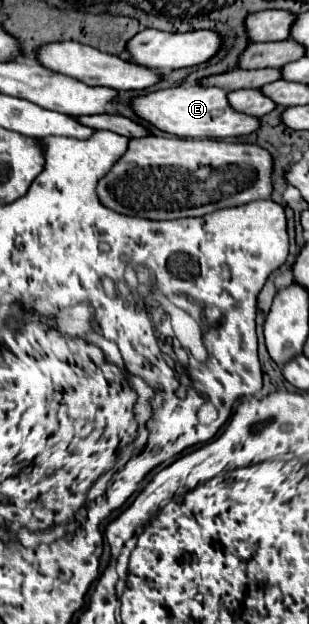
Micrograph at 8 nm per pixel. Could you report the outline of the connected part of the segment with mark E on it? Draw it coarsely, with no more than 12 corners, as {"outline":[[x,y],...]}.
{"outline":[[216,86],[134,98],[134,112],[184,138],[238,138],[260,118],[238,114]]}

